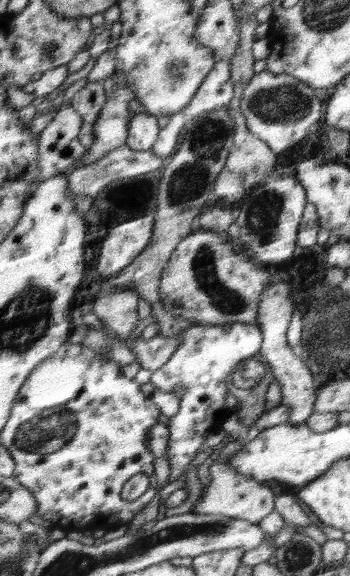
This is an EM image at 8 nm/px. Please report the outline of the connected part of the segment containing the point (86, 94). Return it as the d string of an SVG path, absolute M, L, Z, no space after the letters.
M89 82L81 91L79 91L71 105L84 116L84 127L80 139L87 146L96 143L96 123L102 115L106 104L108 103L108 91L102 83Z

